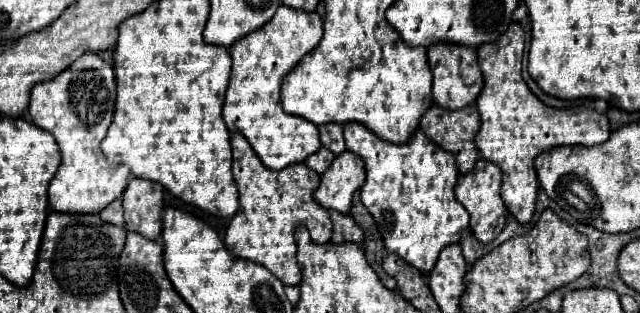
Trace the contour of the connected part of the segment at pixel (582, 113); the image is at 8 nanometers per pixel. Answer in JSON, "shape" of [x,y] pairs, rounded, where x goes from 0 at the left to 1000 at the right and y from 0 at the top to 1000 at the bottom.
{"shape":[[[802,73],[789,112],[783,112],[780,137],[748,150],[748,214],[755,227],[758,278],[745,316],[745,348],[752,361],[752,412],[742,438],[742,463],[752,482],[752,502],[773,521],[786,546],[783,623],[795,668],[795,681],[811,712],[827,712],[836,681],[839,649],[839,553],[836,553],[836,502],[864,470],[877,463],[936,463],[945,457],[955,431],[952,380],[939,361],[917,342],[902,348],[861,348],[848,335],[823,278],[814,246],[814,195],[820,163],[820,105],[811,73]]]}

